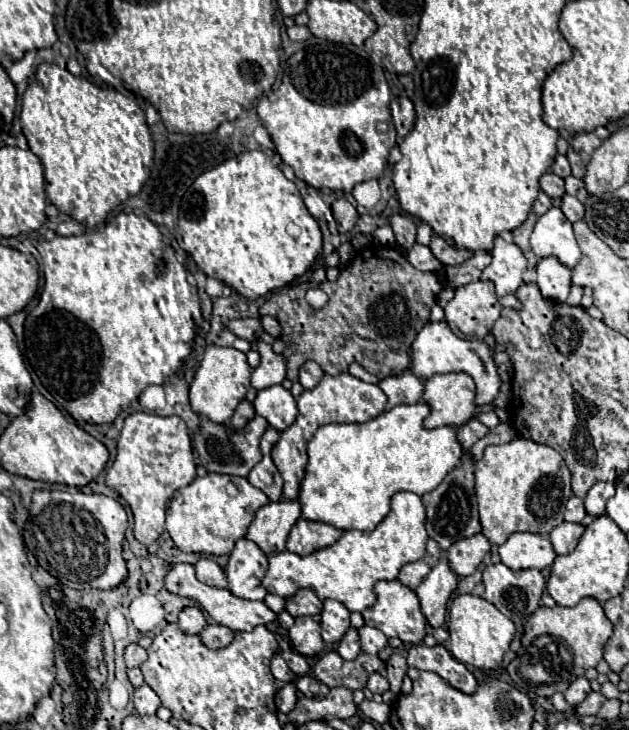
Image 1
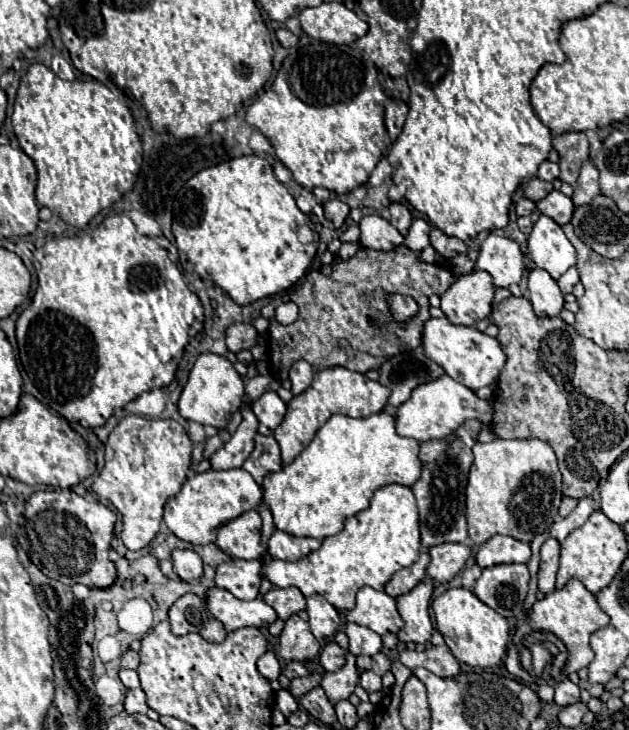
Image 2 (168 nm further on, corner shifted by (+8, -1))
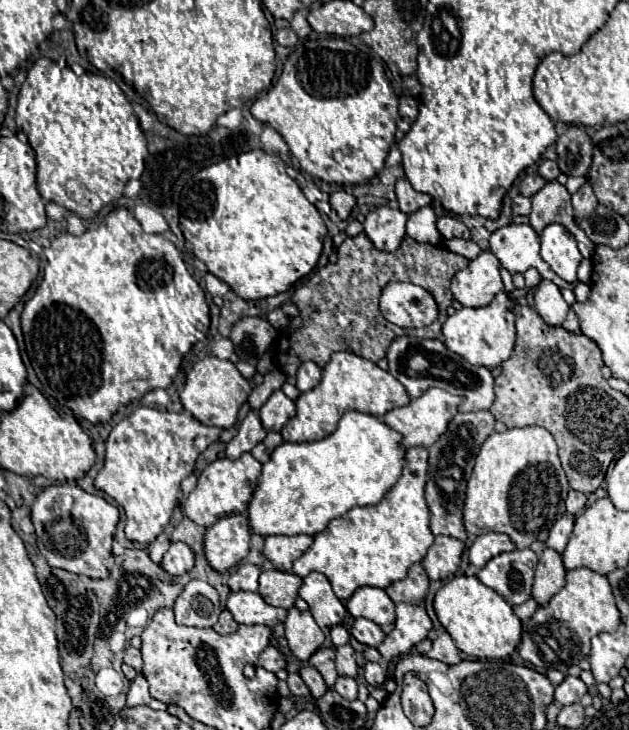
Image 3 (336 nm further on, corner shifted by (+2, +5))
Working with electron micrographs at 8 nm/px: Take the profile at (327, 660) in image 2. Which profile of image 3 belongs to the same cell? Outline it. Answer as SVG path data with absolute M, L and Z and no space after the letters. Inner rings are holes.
M321 647L321 649L317 649L317 653L313 653L313 657L309 657L307 665L313 665L313 669L317 669L323 675L325 685L329 689L333 689L335 679L337 679L337 671L335 671L335 649L333 647Z

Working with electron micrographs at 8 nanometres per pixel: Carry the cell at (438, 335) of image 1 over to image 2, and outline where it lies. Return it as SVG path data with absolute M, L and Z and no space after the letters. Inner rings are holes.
M445 317L443 319L429 319L423 327L423 353L427 359L435 361L443 371L453 377L455 381L463 383L471 391L477 391L481 387L491 385L503 365L505 365L505 353L501 351L499 343L495 337L489 337L473 327L463 327L463 325L453 325Z

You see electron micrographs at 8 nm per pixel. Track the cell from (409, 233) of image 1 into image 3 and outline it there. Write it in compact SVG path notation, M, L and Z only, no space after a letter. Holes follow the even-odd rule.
M397 179L395 183L395 193L397 193L397 201L399 201L399 209L407 215L415 213L417 209L431 205L433 197L429 197L427 193L419 193L415 191L407 179Z

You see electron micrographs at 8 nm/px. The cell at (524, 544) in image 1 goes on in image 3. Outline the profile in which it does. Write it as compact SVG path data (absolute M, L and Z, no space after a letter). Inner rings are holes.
M485 533L479 535L473 545L469 547L469 563L475 567L483 567L491 557L503 553L503 551L513 551L515 545L511 539L503 533Z

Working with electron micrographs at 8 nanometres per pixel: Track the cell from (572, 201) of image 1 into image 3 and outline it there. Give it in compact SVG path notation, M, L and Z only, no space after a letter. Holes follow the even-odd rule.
M549 181L541 191L537 191L531 197L529 223L537 233L541 233L551 223L565 225L575 235L579 249L581 249L581 255L585 259L591 259L595 245L589 241L589 237L575 223L573 207L571 207L571 195L559 181Z

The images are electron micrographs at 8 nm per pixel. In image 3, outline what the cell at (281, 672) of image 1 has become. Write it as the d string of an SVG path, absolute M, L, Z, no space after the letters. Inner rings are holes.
M269 645L269 647L261 653L261 657L259 657L259 665L261 665L263 669L271 671L271 673L277 673L279 669L285 667L285 659L283 659L283 655L281 655L281 651L279 651L277 647Z

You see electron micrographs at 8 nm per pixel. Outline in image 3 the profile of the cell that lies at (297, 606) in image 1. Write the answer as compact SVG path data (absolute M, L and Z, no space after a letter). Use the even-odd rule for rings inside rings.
M267 569L261 571L259 575L259 595L273 607L281 609L293 607L299 587L301 587L301 577L293 573Z

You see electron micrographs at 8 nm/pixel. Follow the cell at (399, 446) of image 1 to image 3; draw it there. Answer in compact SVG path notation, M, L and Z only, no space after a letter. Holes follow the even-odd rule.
M347 411L337 431L321 441L311 443L281 443L271 459L263 465L261 475L257 479L257 487L247 503L247 519L253 535L269 537L269 535L315 535L325 531L327 525L345 515L353 507L361 505L377 505L385 493L397 483L401 469L405 465L405 451L399 447L401 435L387 427L381 419L373 415L365 415L359 411Z

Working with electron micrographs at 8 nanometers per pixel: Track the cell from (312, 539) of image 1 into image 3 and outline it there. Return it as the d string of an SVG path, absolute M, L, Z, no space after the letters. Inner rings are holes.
M295 535L295 537L267 537L263 547L263 557L277 569L277 571L291 571L293 561L299 559L307 547L311 545L309 535Z

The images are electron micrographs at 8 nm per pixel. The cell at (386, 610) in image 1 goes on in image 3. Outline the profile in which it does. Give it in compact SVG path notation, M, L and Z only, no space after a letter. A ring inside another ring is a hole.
M359 587L345 607L353 617L365 617L377 625L391 625L395 621L395 603L377 587Z

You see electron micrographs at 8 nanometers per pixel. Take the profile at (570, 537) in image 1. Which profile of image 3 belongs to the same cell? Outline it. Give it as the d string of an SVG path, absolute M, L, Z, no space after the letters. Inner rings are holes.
M545 547L539 563L535 567L535 581L531 589L531 597L537 601L537 607L547 605L553 595L565 585L565 567L557 551Z

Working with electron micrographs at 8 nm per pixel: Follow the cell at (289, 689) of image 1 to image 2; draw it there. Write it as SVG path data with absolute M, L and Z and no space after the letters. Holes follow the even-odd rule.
M291 661L291 663L285 665L283 675L285 675L287 679L293 679L293 677L305 677L305 675L309 675L309 671L307 671L307 667L305 667L303 663L299 663L299 661Z

